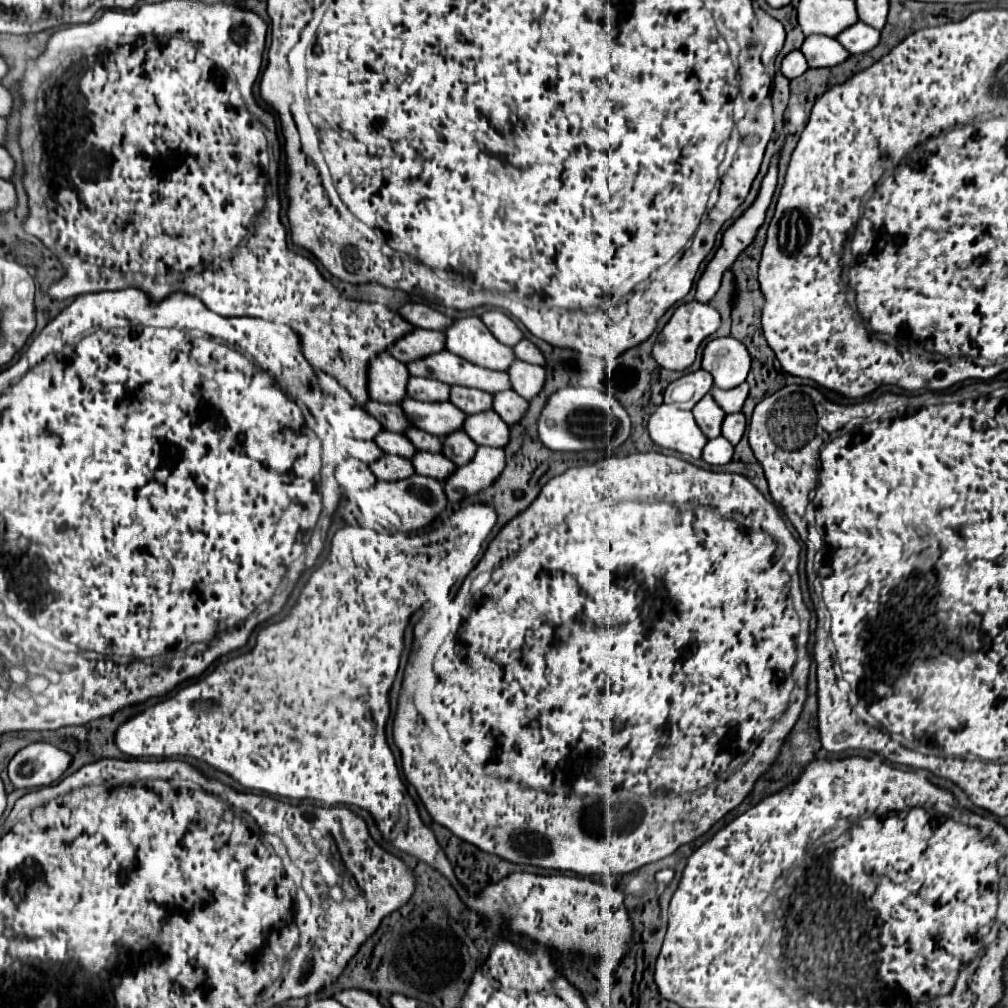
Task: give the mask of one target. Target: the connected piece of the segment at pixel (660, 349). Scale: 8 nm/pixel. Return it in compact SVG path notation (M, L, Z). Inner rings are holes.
M697 300L685 302L681 306L677 306L677 310L671 316L671 320L659 332L659 336L663 336L663 340L655 340L653 358L665 370L685 370L685 368L689 368L693 364L699 344L709 334L713 334L717 328L719 328L719 312L715 308L711 308L709 304L701 304Z

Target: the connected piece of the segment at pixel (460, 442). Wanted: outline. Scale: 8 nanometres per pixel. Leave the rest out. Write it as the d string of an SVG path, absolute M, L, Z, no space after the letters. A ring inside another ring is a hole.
M455 430L449 436L445 436L443 440L443 454L455 462L457 466L463 466L469 462L469 458L475 454L477 444L471 442L471 438L467 438L467 434L463 430Z

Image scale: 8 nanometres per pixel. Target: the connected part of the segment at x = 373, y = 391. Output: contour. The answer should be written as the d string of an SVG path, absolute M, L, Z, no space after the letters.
M379 352L367 368L369 398L377 402L399 404L407 396L407 366L387 352Z

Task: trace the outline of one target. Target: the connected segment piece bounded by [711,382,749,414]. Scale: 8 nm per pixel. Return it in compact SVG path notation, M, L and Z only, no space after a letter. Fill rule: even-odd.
M743 382L743 384L737 386L737 388L731 388L731 390L719 390L717 386L711 388L711 396L715 398L715 402L717 402L727 414L731 414L731 412L741 412L741 406L743 406L743 402L745 402L745 398L747 398L747 392L749 392L747 382Z

